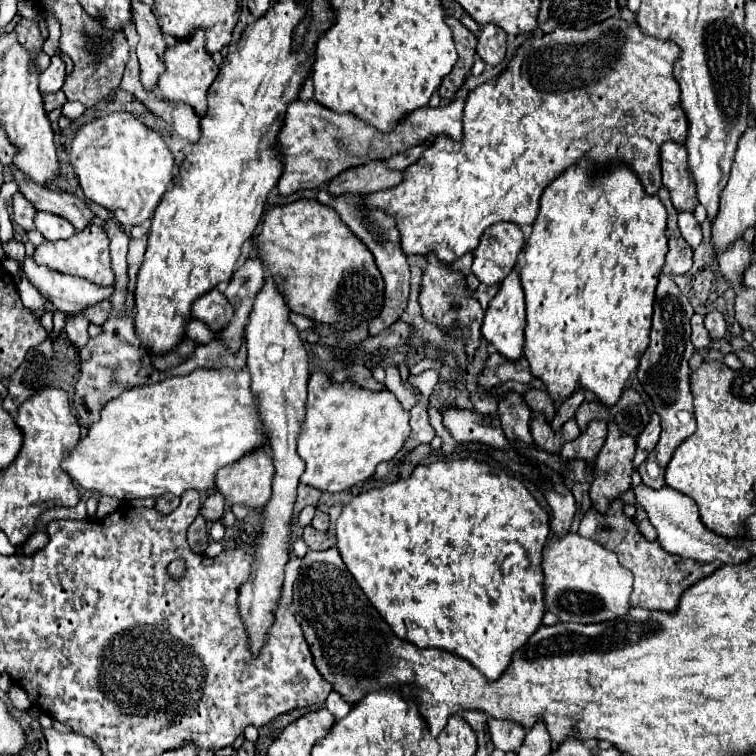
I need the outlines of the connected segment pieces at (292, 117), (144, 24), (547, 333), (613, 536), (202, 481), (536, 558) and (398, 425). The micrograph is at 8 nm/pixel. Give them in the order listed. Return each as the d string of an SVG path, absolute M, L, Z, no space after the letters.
M455 98L447 106L417 108L401 124L397 124L393 132L381 134L375 132L375 128L371 128L369 124L363 124L363 120L355 120L355 116L351 114L331 112L313 100L311 102L295 100L287 106L287 118L283 122L277 142L281 154L285 156L285 170L277 184L279 194L289 196L297 190L319 188L347 168L363 166L373 160L387 160L399 152L405 152L409 146L425 144L441 134L449 136L451 140L461 140L463 106L465 98Z
M143 2L131 4L131 14L135 20L135 30L139 34L137 56L141 66L141 82L147 90L155 88L159 74L163 72L163 52L167 48L163 34L157 24L153 8Z
M589 162L571 166L545 188L539 216L525 246L525 264L519 274L513 270L501 282L497 296L489 302L481 326L483 338L507 360L519 360L525 356L529 360L531 374L545 384L553 402L561 402L569 398L575 388L583 388L591 390L601 404L611 408L619 400L629 376L637 370L639 360L649 346L655 286L667 254L665 222L665 206L657 196L647 196L643 192L639 178L627 166L615 164L611 170L603 172L603 176L601 172L595 174Z
M615 500L609 508L609 512L605 516L601 516L595 510L589 510L579 526L579 536L589 538L593 542L603 544L603 548L611 550L617 554L619 564L627 570L633 572L633 592L631 592L631 606L639 606L639 608L647 608L647 610L663 610L663 612L673 612L681 594L695 582L699 582L701 578L709 576L711 572L715 572L721 564L719 562L711 562L711 564L699 564L695 560L687 560L675 554L669 554L661 548L661 544L657 540L649 542L639 528L633 524L631 518L627 518L623 514L623 502Z
M197 368L195 372L187 374L187 376L171 376L171 378L165 378L157 384L149 384L149 386L135 386L135 388L127 388L121 396L109 400L103 410L101 410L101 418L97 422L93 422L89 428L87 428L87 434L83 438L79 438L79 442L75 444L75 448L69 450L67 458L61 462L61 468L69 474L69 478L85 488L85 490L91 490L91 492L99 492L103 496L111 496L111 498L117 498L117 500L135 500L135 498L161 498L163 494L175 494L175 496L181 496L185 490L197 490L197 492L205 492L209 488L215 486L215 472L227 464L233 464L235 460L239 460L239 456L245 456L247 452L251 452L253 448L259 448L267 442L267 436L265 436L265 430L263 430L263 424L259 420L259 412L255 408L255 402L253 402L253 394L251 394L251 388L249 388L249 372L243 368L239 372L227 372L227 370L207 370L207 368Z
M457 458L457 460L437 460L431 464L419 464L407 480L397 480L393 484L385 484L381 488L373 488L353 496L353 500L343 508L337 524L337 548L347 570L353 574L359 588L365 592L369 602L377 608L383 620L391 626L393 634L401 640L415 644L417 648L441 648L455 656L469 660L487 680L497 680L501 672L505 672L511 656L517 648L521 648L529 636L541 626L541 616L545 612L543 606L543 570L541 570L541 552L543 544L549 538L549 516L537 504L537 500L529 494L521 480L505 474L503 470L495 470L487 462L473 458Z
M323 372L309 378L309 400L299 456L305 460L303 484L321 492L341 492L375 474L377 464L391 460L409 436L409 412L403 410L393 392L371 392L349 380L335 384Z

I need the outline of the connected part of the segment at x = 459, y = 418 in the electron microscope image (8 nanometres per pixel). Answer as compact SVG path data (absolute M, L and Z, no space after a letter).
M443 408L441 414L445 428L459 444L481 442L493 448L511 448L511 444L507 444L503 436L503 430L499 428L497 418L469 410L457 410L457 408Z

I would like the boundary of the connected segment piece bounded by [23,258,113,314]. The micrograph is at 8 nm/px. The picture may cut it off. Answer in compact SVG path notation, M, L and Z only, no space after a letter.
M25 258L23 270L27 272L29 282L35 284L35 288L41 292L41 296L51 300L55 308L67 314L87 310L101 300L109 300L113 294L113 286L99 288L97 284L91 284L87 280L83 282L77 276L63 276L61 272L51 272L43 266L37 266L31 258Z

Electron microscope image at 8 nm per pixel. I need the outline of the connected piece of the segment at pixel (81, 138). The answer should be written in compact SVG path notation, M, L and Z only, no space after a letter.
M113 112L83 124L71 140L69 162L77 174L83 196L111 210L125 228L151 218L163 192L173 182L173 156L163 138L127 112Z

